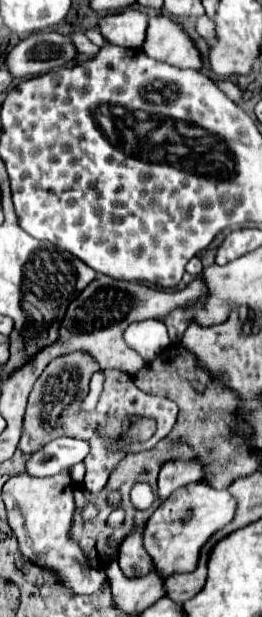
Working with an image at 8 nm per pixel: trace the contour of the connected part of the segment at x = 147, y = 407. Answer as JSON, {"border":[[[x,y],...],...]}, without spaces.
{"border":[[[74,352],[74,354],[60,356],[60,358],[52,360],[46,366],[46,370],[42,372],[42,376],[36,380],[36,384],[30,392],[28,408],[26,408],[24,424],[22,424],[24,428],[22,428],[22,436],[18,442],[18,448],[24,454],[36,452],[40,446],[52,442],[58,436],[70,436],[70,438],[90,442],[90,454],[84,460],[86,473],[83,484],[84,488],[92,494],[100,492],[104,488],[112,470],[124,458],[124,452],[108,452],[104,438],[120,436],[128,428],[130,414],[142,414],[142,416],[154,418],[158,422],[158,430],[148,442],[134,444],[134,448],[128,448],[128,450],[154,448],[158,444],[158,440],[168,436],[168,432],[176,424],[176,416],[178,416],[176,404],[172,404],[168,398],[142,394],[142,390],[138,390],[136,384],[132,382],[132,376],[128,376],[120,370],[104,370],[104,390],[100,394],[98,408],[92,412],[82,412],[80,402],[88,394],[88,384],[90,384],[90,378],[94,372],[100,372],[100,366],[84,352]]]}

